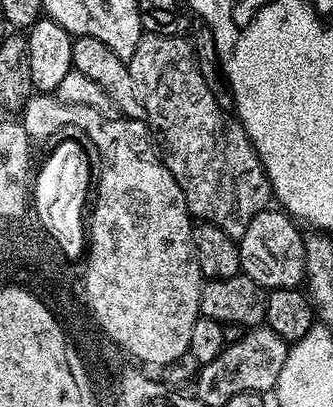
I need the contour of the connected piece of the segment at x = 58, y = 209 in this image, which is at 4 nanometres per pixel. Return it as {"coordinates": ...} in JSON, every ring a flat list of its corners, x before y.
{"coordinates":[[66,139,60,142,47,157,32,183,32,207,45,236,52,238,69,261,79,258,74,250,74,238,85,240,86,215,84,205,88,203,88,189,92,187,94,169,85,149,76,141]]}

